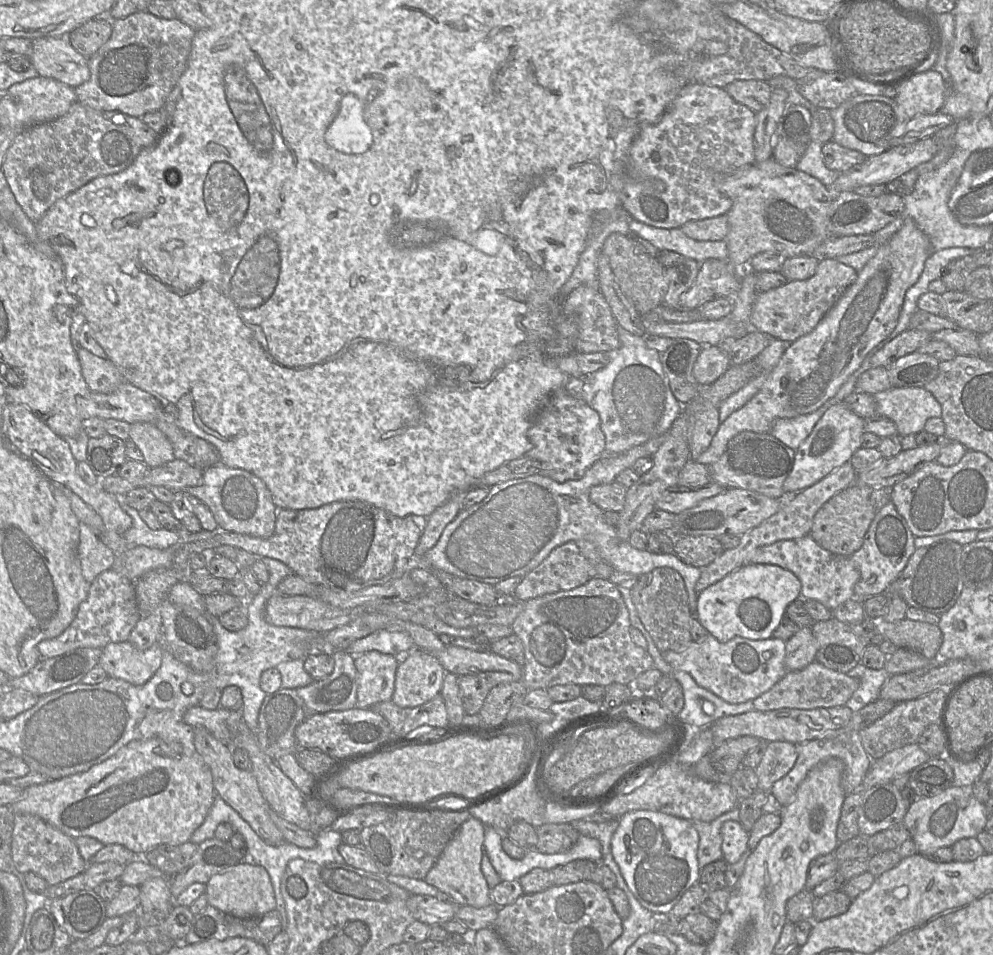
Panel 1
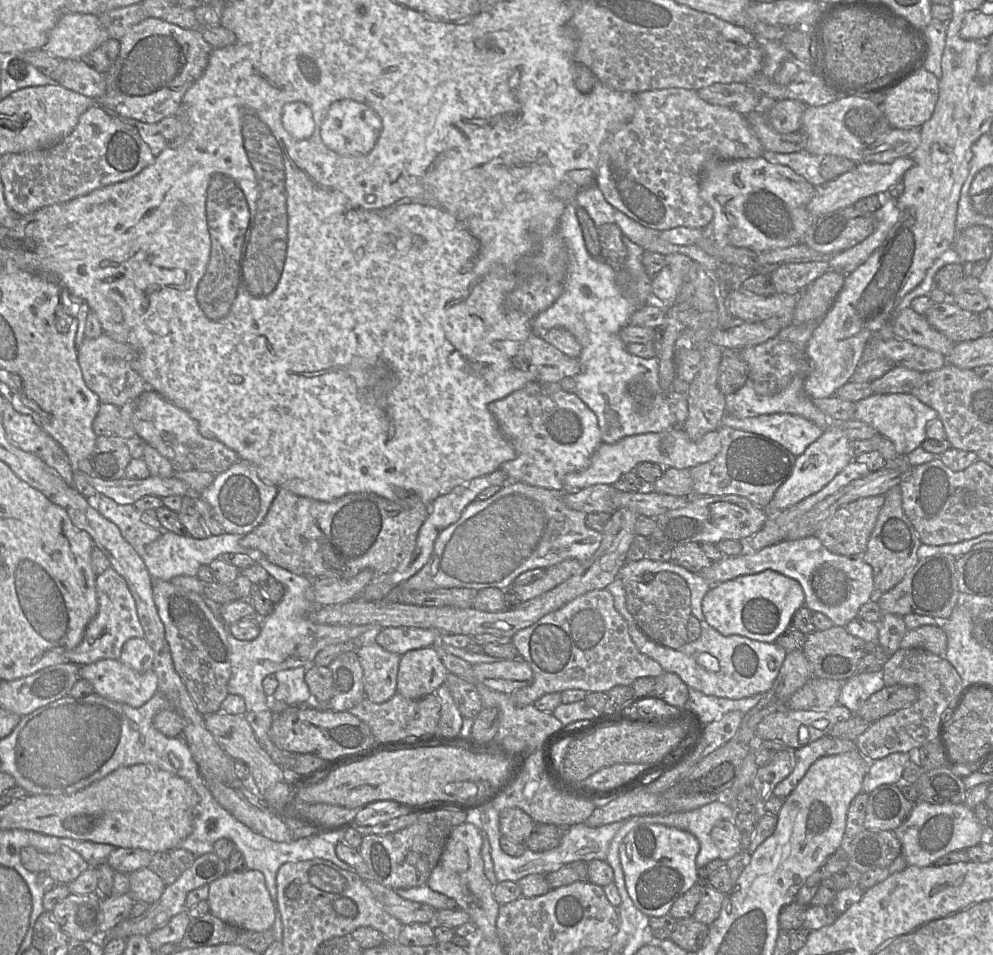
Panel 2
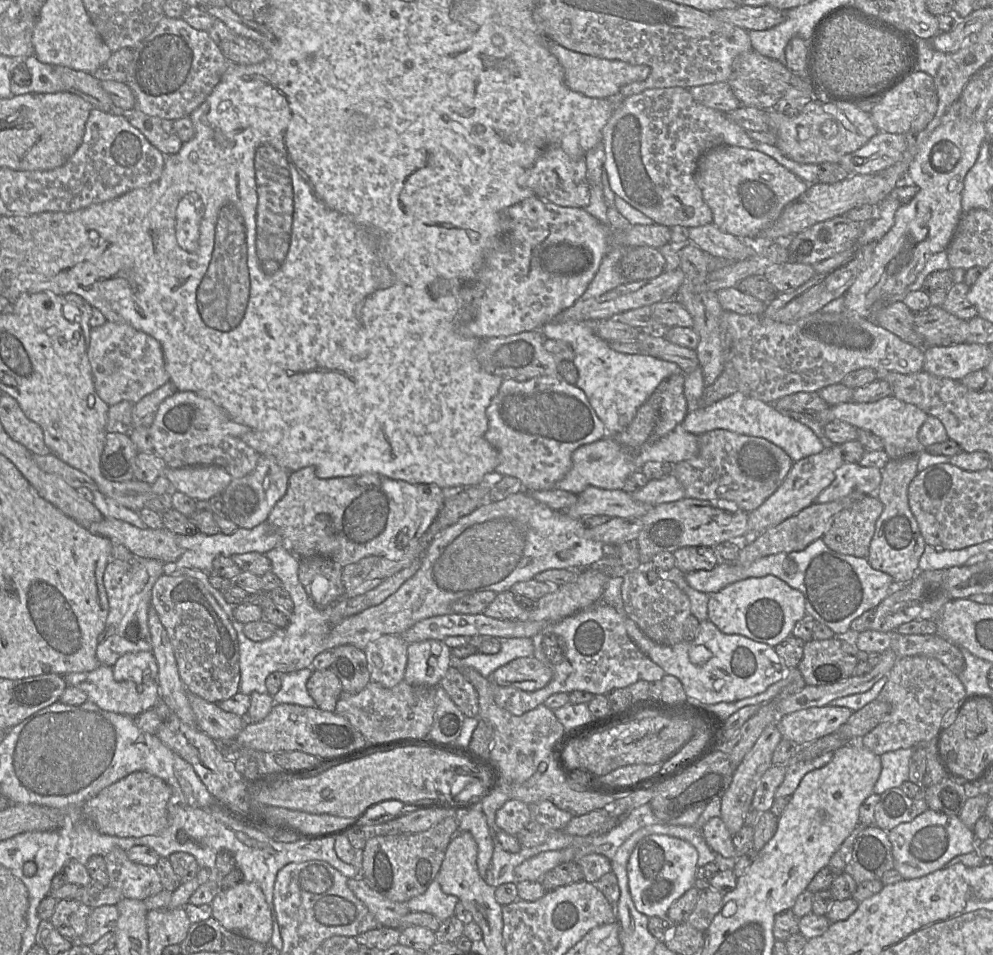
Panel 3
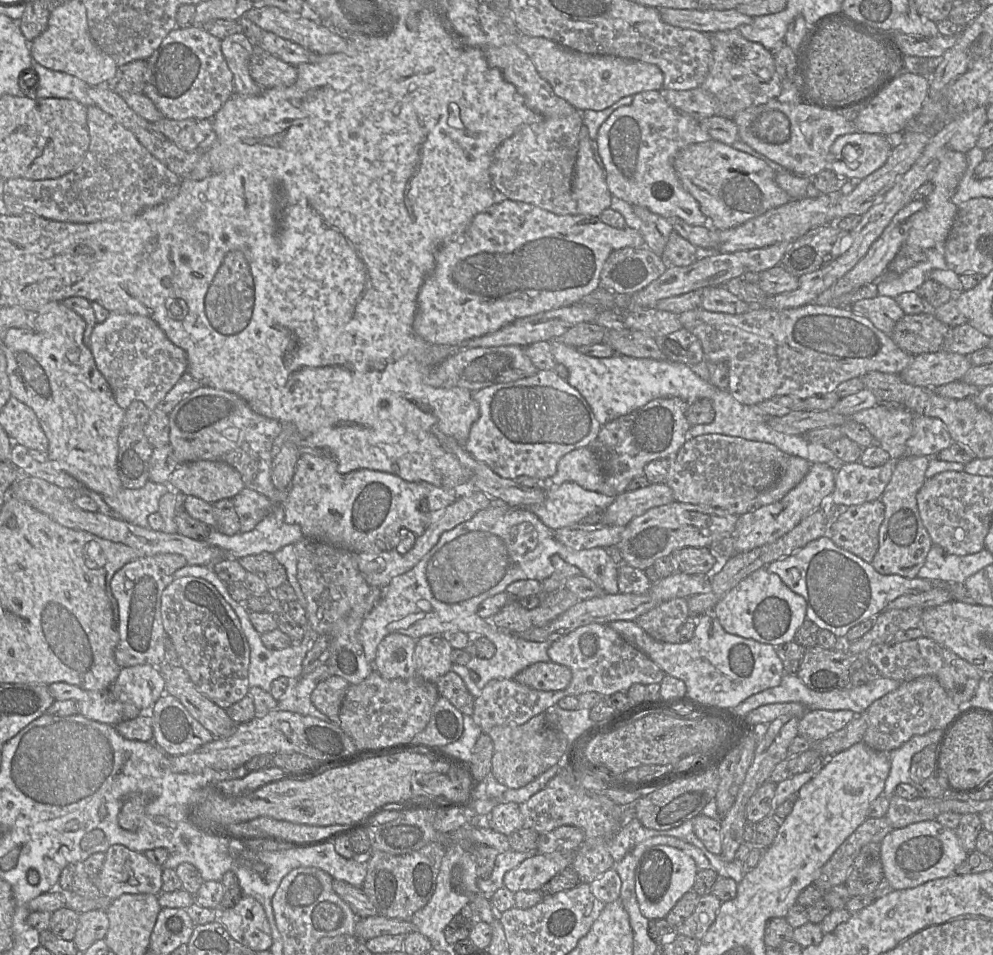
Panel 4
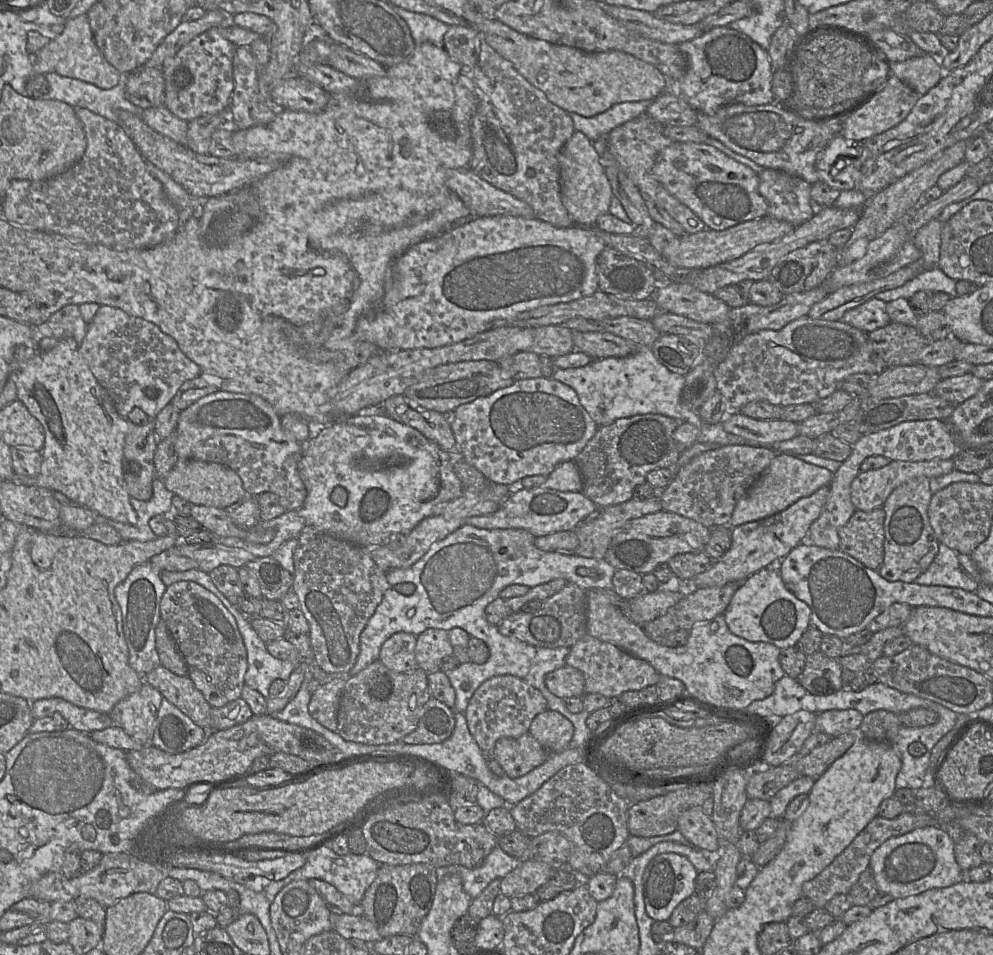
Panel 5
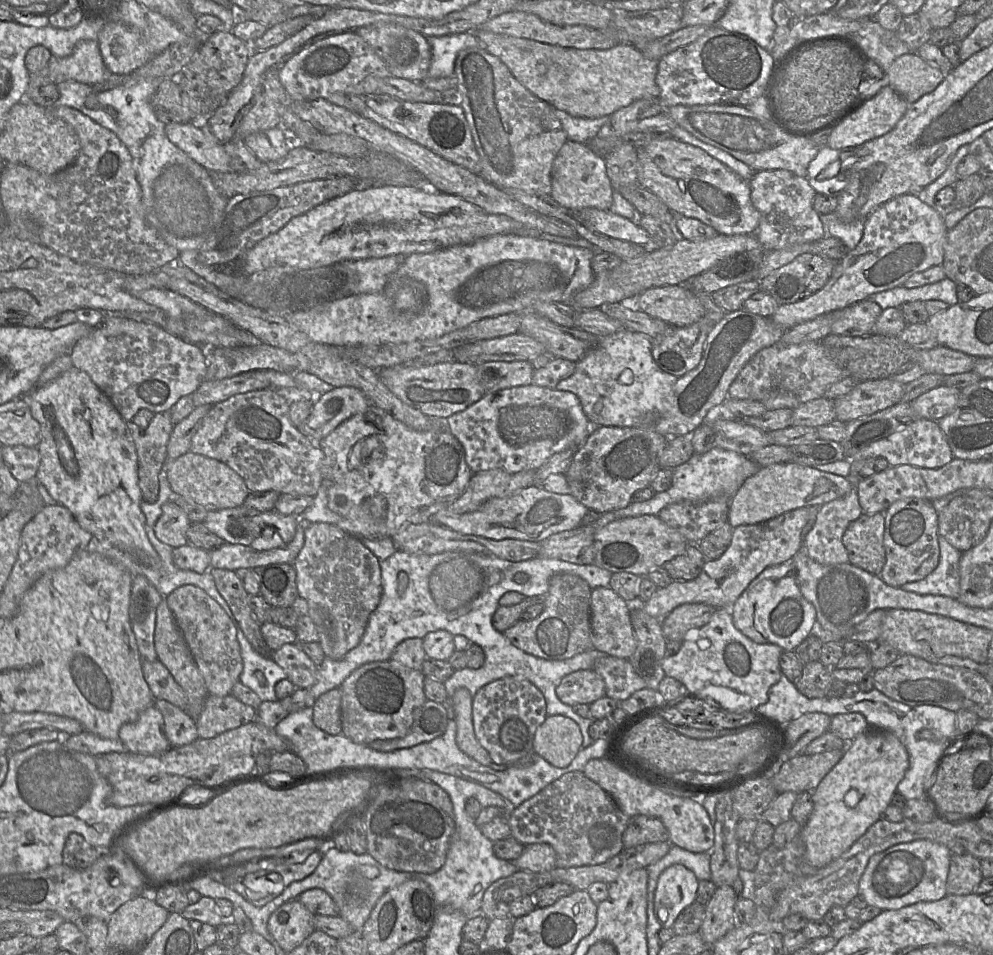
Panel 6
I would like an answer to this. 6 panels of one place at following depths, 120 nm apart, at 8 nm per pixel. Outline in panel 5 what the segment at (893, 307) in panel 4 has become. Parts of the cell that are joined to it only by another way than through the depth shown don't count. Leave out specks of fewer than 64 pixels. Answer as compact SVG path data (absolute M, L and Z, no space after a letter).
M873 297L848 310L841 320L865 333L875 331L891 322L886 311L886 304L884 301Z

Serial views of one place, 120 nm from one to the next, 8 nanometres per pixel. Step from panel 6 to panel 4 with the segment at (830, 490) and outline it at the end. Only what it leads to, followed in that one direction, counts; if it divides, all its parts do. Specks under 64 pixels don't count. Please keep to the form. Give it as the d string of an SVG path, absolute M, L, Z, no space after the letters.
M789 456L787 466L777 481L758 495L754 508L759 508L782 499L806 476L811 463L797 456Z

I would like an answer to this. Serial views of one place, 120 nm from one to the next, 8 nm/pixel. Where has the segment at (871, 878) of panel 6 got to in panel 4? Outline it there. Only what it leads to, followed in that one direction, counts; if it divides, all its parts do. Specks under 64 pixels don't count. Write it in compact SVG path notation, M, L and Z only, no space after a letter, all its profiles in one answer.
M926 820L896 828L881 842L884 877L894 890L914 888L928 881L947 877L968 857L956 832L937 820Z

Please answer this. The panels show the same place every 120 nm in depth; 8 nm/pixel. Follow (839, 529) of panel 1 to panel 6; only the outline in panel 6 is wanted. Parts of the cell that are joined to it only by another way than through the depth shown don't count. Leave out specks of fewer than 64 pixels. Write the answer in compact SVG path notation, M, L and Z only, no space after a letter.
M862 513L851 522L842 538L849 562L880 576L886 561L884 530L884 513Z

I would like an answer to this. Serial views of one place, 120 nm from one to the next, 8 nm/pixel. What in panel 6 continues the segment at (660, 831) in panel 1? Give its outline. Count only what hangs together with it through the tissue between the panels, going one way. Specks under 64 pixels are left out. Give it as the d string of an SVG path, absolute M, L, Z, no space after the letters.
M681 864L666 868L654 894L654 914L661 927L671 928L679 914L696 901L699 880Z

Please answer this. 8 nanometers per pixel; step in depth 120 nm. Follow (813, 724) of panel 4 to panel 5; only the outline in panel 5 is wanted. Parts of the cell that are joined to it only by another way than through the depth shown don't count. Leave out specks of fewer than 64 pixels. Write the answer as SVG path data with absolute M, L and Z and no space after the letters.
M854 709L828 710L817 714L814 731L838 737L859 729L863 715Z

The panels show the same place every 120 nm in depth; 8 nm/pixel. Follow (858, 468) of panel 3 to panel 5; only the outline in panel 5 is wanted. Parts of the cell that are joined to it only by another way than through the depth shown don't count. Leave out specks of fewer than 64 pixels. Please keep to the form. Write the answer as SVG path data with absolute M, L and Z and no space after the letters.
M933 459L929 461L891 461L886 466L868 471L860 471L851 483L851 501L860 511L871 511L882 507L894 489L900 485L919 477L927 477L929 479L941 477L954 470L952 459L942 460Z

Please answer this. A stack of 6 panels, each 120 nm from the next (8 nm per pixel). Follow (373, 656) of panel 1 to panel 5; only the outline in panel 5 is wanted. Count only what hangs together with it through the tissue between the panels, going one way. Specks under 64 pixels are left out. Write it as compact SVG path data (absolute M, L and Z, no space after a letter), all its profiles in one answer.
M398 632L387 639L380 649L379 661L388 669L404 673L418 668L415 647L417 636Z

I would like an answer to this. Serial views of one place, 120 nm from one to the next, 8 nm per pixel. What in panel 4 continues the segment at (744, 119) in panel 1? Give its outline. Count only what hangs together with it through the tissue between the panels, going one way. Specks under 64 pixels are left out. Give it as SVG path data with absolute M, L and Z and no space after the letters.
M661 91L636 94L631 104L616 109L601 125L596 138L598 153L603 161L606 182L612 196L631 206L641 206L665 218L678 218L690 226L706 226L707 217L697 200L683 187L674 169L674 159L684 148L711 140L701 127L701 120L672 107Z

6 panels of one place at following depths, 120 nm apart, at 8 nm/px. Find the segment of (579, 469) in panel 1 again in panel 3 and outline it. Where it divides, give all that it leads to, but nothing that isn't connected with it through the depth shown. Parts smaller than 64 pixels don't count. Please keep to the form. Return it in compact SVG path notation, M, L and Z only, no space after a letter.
M560 374L534 377L526 381L504 379L486 414L488 429L485 437L499 454L494 475L515 477L526 491L555 488L555 484L572 467L573 452L583 445L606 437L604 424L584 391L568 383Z

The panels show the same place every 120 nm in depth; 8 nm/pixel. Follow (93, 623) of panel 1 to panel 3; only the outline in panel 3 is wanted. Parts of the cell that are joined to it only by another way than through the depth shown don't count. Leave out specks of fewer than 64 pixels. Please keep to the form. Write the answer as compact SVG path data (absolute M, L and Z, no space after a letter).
M154 559L111 560L104 571L103 582L109 603L105 630L97 645L96 658L101 665L113 668L126 653L152 651L148 627L152 589L157 579L167 572L166 565Z

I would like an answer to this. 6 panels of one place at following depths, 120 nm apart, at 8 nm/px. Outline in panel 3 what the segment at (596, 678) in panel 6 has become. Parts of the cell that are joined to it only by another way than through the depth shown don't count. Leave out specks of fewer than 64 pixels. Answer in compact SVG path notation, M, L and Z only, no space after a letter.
M521 657L496 669L489 678L494 685L532 692L545 687L552 671L535 657Z

